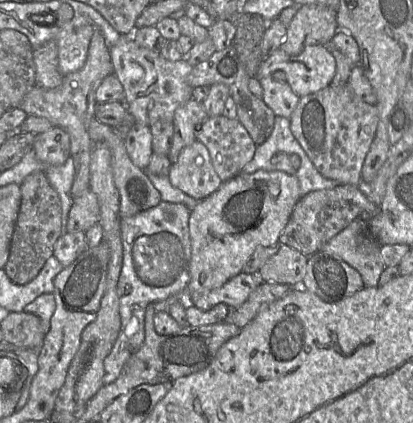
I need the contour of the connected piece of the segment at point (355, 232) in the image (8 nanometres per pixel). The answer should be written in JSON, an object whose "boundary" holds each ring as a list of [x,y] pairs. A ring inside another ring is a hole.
{"boundary":[[[354,219],[344,230],[326,242],[319,252],[339,257],[356,269],[366,287],[377,287],[385,269],[381,245],[368,233],[367,222]]]}

